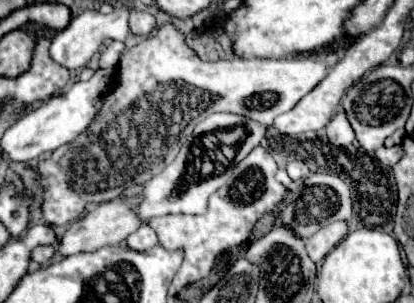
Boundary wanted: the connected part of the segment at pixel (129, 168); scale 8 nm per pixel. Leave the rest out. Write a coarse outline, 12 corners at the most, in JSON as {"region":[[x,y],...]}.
{"region":[[175,25],[121,55],[39,163],[45,221],[163,171],[211,113],[269,127],[337,53],[201,61]]}

